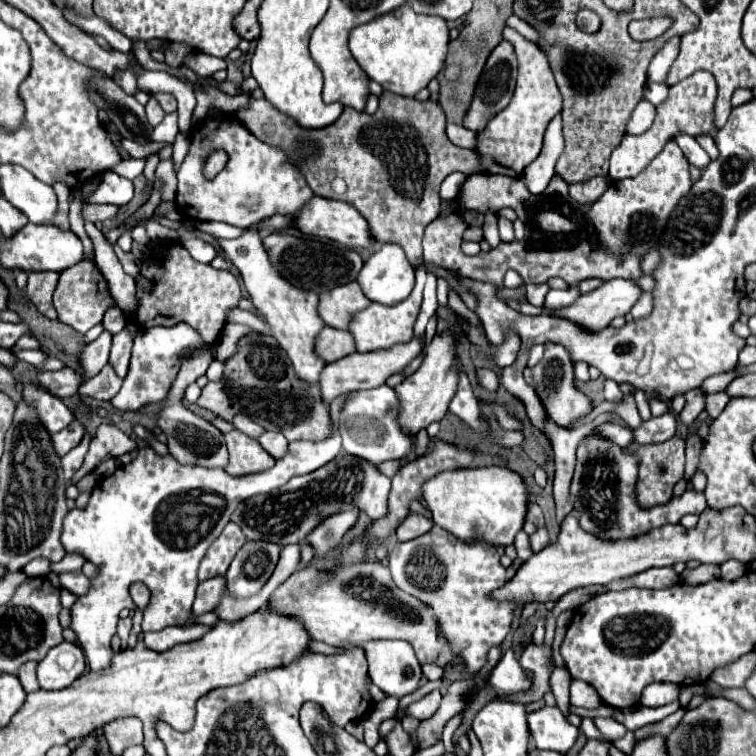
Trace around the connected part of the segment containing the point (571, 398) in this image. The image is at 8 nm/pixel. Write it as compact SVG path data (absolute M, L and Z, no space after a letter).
M545 342L545 354L541 362L533 368L533 388L545 408L545 416L555 422L559 428L571 428L583 416L587 416L593 408L591 400L575 388L575 374L573 374L573 358L561 344Z

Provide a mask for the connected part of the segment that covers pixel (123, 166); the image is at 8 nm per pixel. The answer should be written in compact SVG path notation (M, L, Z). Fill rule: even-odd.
M125 158L125 160L121 160L117 166L113 166L113 168L109 168L109 170L113 170L115 174L121 174L121 176L133 180L133 178L137 178L137 176L143 172L143 166L145 166L145 158L143 158L143 160Z

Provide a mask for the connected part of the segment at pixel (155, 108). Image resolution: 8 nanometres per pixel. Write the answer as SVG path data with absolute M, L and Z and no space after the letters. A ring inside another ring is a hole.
M151 96L151 100L147 102L147 106L145 106L145 112L147 112L147 120L149 120L149 124L155 128L161 120L163 120L163 116L165 116L165 112L161 110L161 106L159 106L159 102Z

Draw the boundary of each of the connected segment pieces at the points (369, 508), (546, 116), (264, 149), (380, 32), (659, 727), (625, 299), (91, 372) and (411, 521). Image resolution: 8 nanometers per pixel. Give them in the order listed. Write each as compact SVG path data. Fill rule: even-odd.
M343 456L307 476L295 476L277 490L241 502L231 516L231 522L243 530L247 540L269 540L279 546L299 544L321 520L353 506L367 512L373 520L385 518L389 488L391 480L373 464L355 456Z
M505 26L505 30L503 30L503 40L513 44L515 54L517 54L517 64L519 64L517 88L515 88L515 94L513 94L509 106L505 110L501 110L501 114L497 114L485 126L485 130L481 130L477 134L475 152L481 162L481 174L491 174L491 160L493 160L493 164L497 164L495 172L505 172L513 178L519 178L523 174L525 166L529 166L541 152L545 126L549 126L553 116L557 116L561 112L561 92L555 84L549 62L547 62L545 54L537 48L537 44L525 40L519 32L515 32L509 26Z
M215 116L197 122L189 132L189 152L177 172L177 210L183 218L197 222L225 222L237 228L249 228L275 214L291 216L313 196L303 174L299 172L297 158L289 152L265 144L253 136L245 126L235 126L229 116ZM221 148L229 154L227 166L217 174L217 178L207 180L201 174L205 158L211 150Z
M405 2L393 12L381 14L367 24L361 24L349 34L349 50L363 72L379 82L383 90L415 96L421 88L435 78L445 64L445 54L449 46L449 28L441 16L415 14Z
M685 708L677 710L675 714L667 716L665 720L661 720L661 722L657 722L657 724L651 724L651 726L645 726L645 728L637 730L637 732L635 732L635 742L641 742L641 740L645 740L645 738L649 738L649 736L653 736L653 734L667 736L667 734L679 724L679 720L683 718L683 714L685 714Z
M617 278L603 282L597 290L583 294L571 306L553 310L551 314L569 320L583 330L601 332L615 316L625 316L639 296L641 290L633 280Z
M103 332L97 340L93 340L91 344L87 344L77 354L79 364L83 368L83 382L101 372L101 368L109 360L109 348L111 348L111 334L109 332Z
M409 514L401 526L397 528L397 538L399 542L405 542L405 540L413 540L425 532L429 532L429 528L433 528L433 520L423 516L423 514Z

